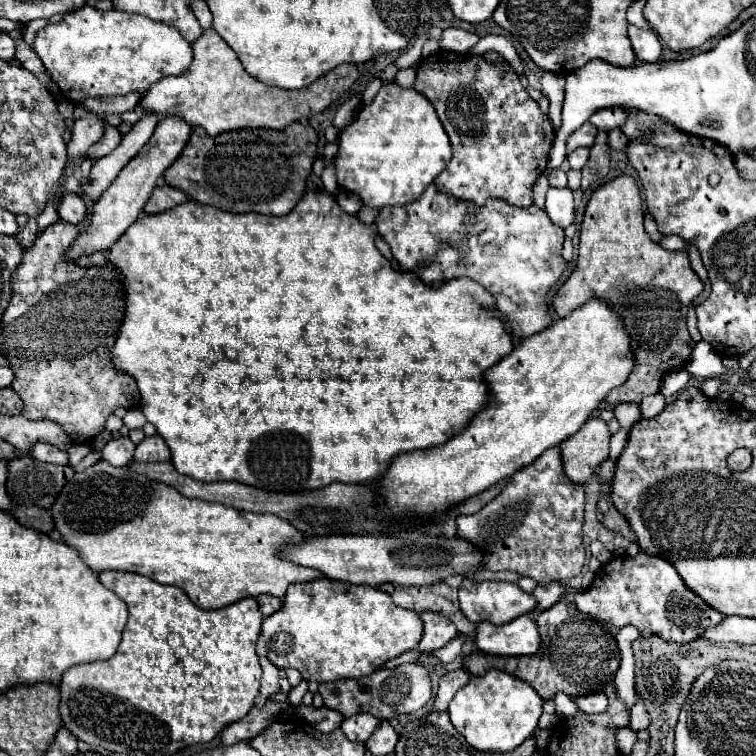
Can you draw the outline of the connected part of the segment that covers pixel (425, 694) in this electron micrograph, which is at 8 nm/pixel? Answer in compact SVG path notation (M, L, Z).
M408 663L396 669L380 669L360 679L340 679L320 683L318 691L324 699L324 705L334 711L340 711L344 717L356 713L370 713L378 719L394 719L402 713L414 713L422 709L432 697L432 681L430 673L420 663Z

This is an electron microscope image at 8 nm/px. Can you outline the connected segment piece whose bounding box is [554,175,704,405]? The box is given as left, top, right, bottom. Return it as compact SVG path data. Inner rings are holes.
M620 175L602 187L598 187L584 213L584 221L580 227L580 253L578 253L578 265L568 277L568 281L558 289L554 295L554 309L560 317L566 317L572 313L572 309L584 305L592 297L602 297L616 305L616 311L624 317L630 337L632 337L632 347L636 355L636 365L628 377L628 381L622 387L612 389L606 395L606 401L616 405L622 401L628 403L640 403L642 397L658 393L660 385L652 385L654 381L662 381L662 377L672 371L680 369L688 363L690 353L694 349L694 341L688 333L686 327L686 315L690 303L702 293L704 283L698 279L698 275L690 267L690 259L686 251L666 251L658 243L654 243L648 233L644 231L644 213L642 213L642 197L640 189L636 185L636 179L632 175Z

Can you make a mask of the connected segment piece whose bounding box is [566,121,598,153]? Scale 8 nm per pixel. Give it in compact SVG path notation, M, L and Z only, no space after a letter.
M586 121L584 127L576 129L576 133L572 133L568 137L568 141L566 141L566 153L572 153L574 149L580 149L580 147L592 149L592 145L596 141L596 133L598 133L598 129L590 121Z

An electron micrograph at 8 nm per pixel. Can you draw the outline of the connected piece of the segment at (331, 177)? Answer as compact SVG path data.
M334 161L324 169L324 173L322 173L322 185L332 195L338 195L338 185L336 185L336 175L334 175Z

